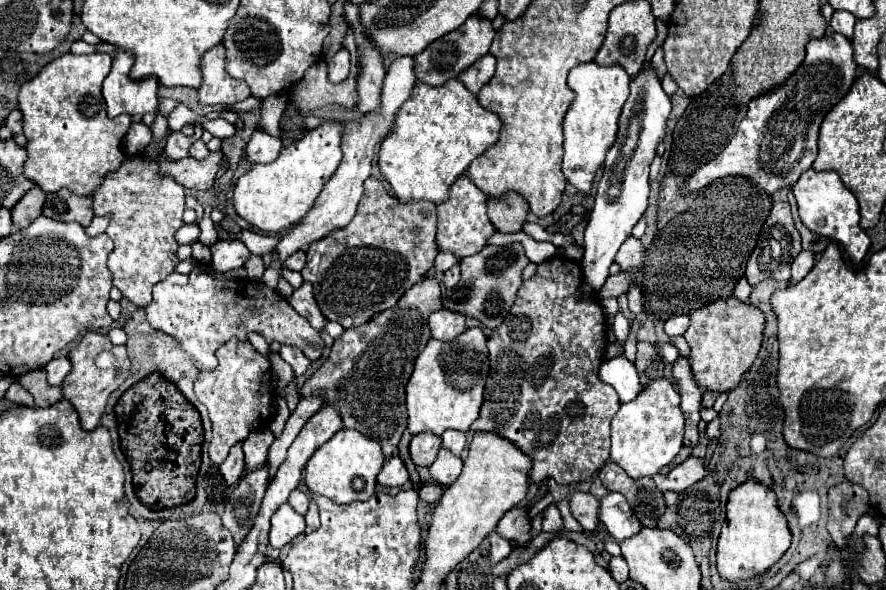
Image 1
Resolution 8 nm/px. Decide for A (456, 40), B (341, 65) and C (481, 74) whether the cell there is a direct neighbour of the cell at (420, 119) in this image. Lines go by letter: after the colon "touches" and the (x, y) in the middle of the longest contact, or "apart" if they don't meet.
A: touches (436, 85)
B: apart
C: touches (465, 86)

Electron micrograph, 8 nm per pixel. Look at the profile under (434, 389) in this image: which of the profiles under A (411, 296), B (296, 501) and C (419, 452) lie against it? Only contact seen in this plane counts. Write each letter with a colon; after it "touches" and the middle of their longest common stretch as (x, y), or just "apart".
A: touches (408, 379)
B: apart
C: touches (426, 431)

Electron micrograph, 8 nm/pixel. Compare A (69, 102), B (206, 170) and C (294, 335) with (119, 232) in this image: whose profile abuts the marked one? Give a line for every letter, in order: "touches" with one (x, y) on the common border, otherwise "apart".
A: touches (106, 173)
B: touches (172, 176)
C: touches (155, 284)

